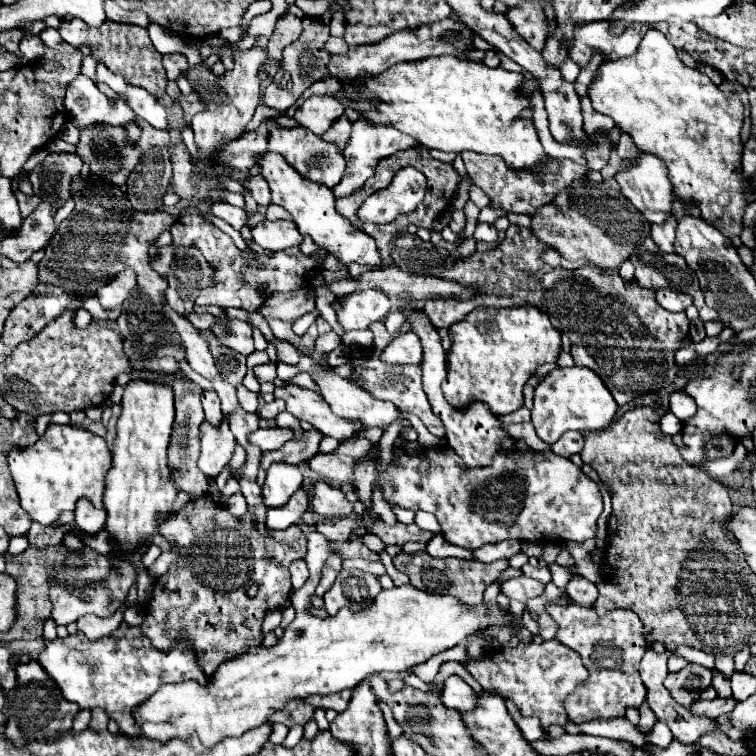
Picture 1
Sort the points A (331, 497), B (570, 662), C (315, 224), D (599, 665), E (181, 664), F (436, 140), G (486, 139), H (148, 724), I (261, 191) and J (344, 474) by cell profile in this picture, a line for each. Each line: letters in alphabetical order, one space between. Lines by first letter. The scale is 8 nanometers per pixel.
A
B
C
D
E
F G
H
I
J

